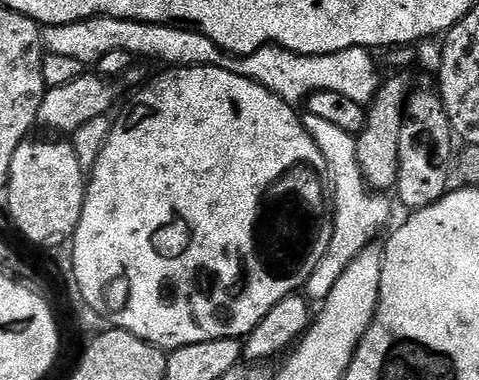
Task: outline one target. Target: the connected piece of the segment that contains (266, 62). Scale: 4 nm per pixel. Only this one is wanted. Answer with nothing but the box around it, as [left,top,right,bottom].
[42,17,382,106]

